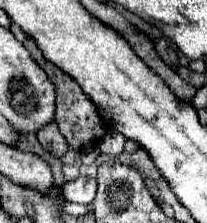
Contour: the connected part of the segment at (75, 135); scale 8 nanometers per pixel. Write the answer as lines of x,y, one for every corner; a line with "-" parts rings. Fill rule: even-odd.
27,35
27,39
25,39
23,45
29,49
31,57
45,69
45,73
49,75
49,79
51,79
51,81
55,83
55,87
57,87
57,113
55,113
55,123
59,125
59,131
61,131
63,137
67,139
69,147
71,147
71,149
81,149
81,147
87,147
87,145
97,143
97,141
107,133
107,125
105,125
105,121
101,119
99,109
97,109
97,105
91,101
91,97
87,97
87,93
83,93
83,89
79,87
79,83
77,83
73,77
65,75
65,71
61,71
61,69
59,69
57,65
53,65
51,61
47,61
47,59
43,57
41,49
37,47
37,43
35,43
29,35

